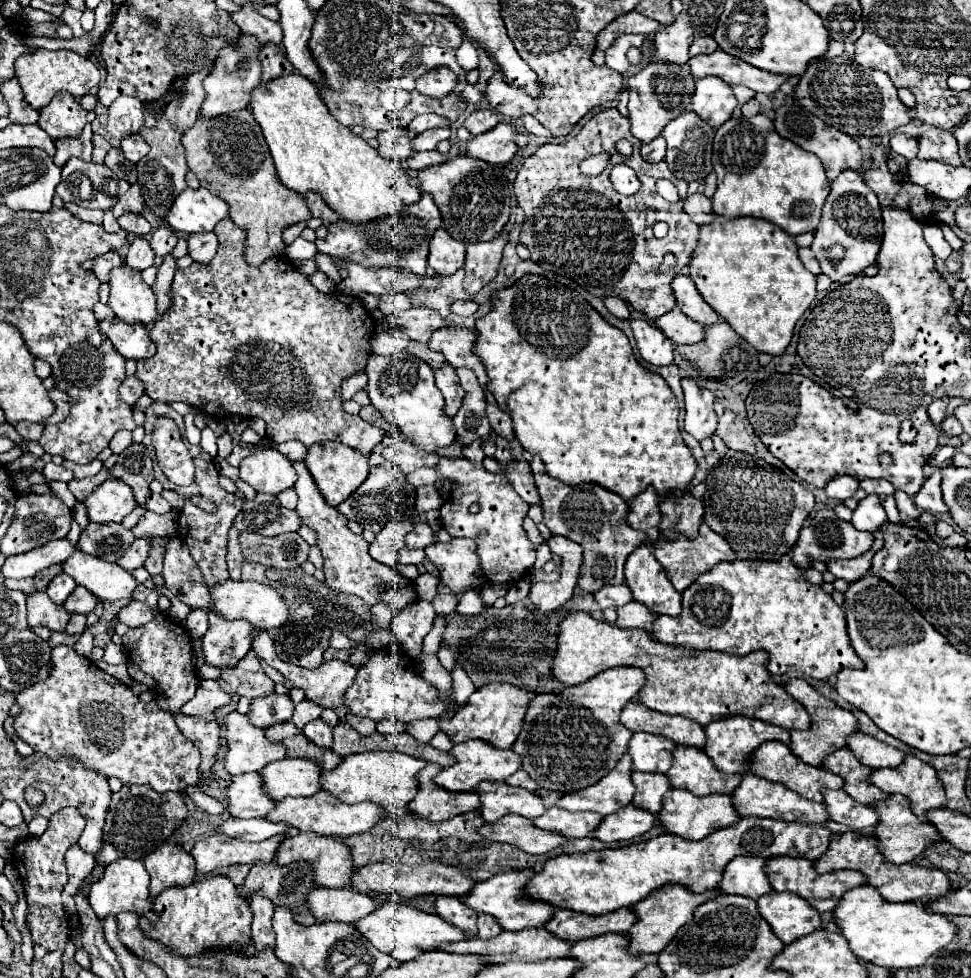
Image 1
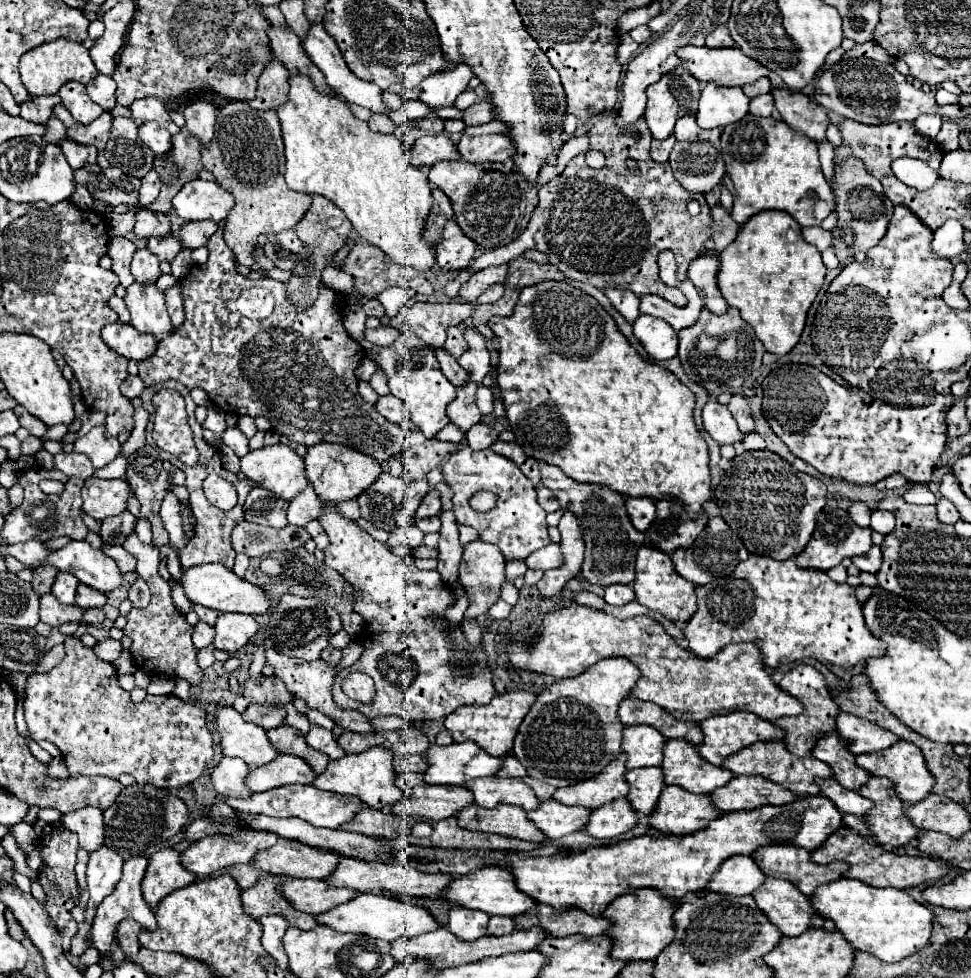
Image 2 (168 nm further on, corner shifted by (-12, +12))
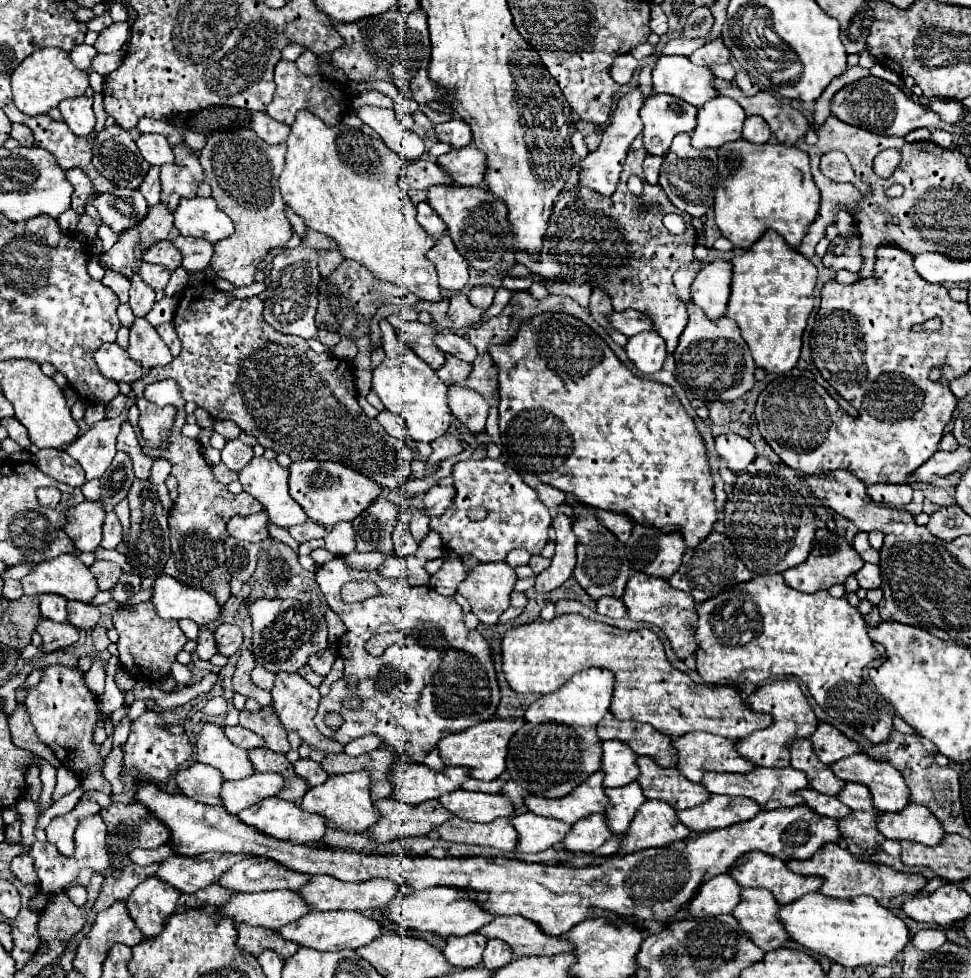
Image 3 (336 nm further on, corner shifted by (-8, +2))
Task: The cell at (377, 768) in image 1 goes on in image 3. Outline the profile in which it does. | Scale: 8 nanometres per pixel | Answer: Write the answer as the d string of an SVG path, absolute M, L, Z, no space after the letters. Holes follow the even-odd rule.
M365 770L355 772L355 774L339 774L339 776L327 778L325 784L307 790L299 808L305 810L305 812L313 812L313 814L323 816L329 822L329 826L335 826L341 832L363 834L379 818L379 812L375 810L375 806L371 802L371 796L369 796L369 774Z

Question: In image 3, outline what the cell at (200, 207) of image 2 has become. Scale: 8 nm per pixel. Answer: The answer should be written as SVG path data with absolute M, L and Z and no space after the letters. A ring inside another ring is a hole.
M183 198L175 210L175 228L181 236L203 238L211 244L233 234L233 222L209 198Z

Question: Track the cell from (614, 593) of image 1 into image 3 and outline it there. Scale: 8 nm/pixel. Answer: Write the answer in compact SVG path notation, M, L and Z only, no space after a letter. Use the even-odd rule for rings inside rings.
M601 598L601 600L597 600L597 612L605 614L609 618L623 618L627 614L623 602L615 600L615 598Z

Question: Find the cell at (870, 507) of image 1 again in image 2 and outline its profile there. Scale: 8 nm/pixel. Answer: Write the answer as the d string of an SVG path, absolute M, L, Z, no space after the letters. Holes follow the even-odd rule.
M875 508L871 512L871 528L885 536L885 534L889 534L895 528L895 516L891 516L891 512L887 512L887 510Z

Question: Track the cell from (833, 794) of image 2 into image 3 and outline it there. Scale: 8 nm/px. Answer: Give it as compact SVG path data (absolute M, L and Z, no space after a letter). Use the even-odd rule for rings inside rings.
M803 788L799 794L805 798L805 804L813 812L817 812L821 816L827 816L827 818L845 818L847 814L851 814L851 810L847 806L843 806L833 796L823 796L823 794L819 794L817 790L811 790L811 788Z

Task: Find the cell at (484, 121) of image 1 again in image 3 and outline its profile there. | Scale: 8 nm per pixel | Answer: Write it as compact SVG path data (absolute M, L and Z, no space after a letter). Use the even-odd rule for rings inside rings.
M451 120L435 126L435 138L451 148L463 148L471 142L471 130L467 124L463 124L463 120Z

